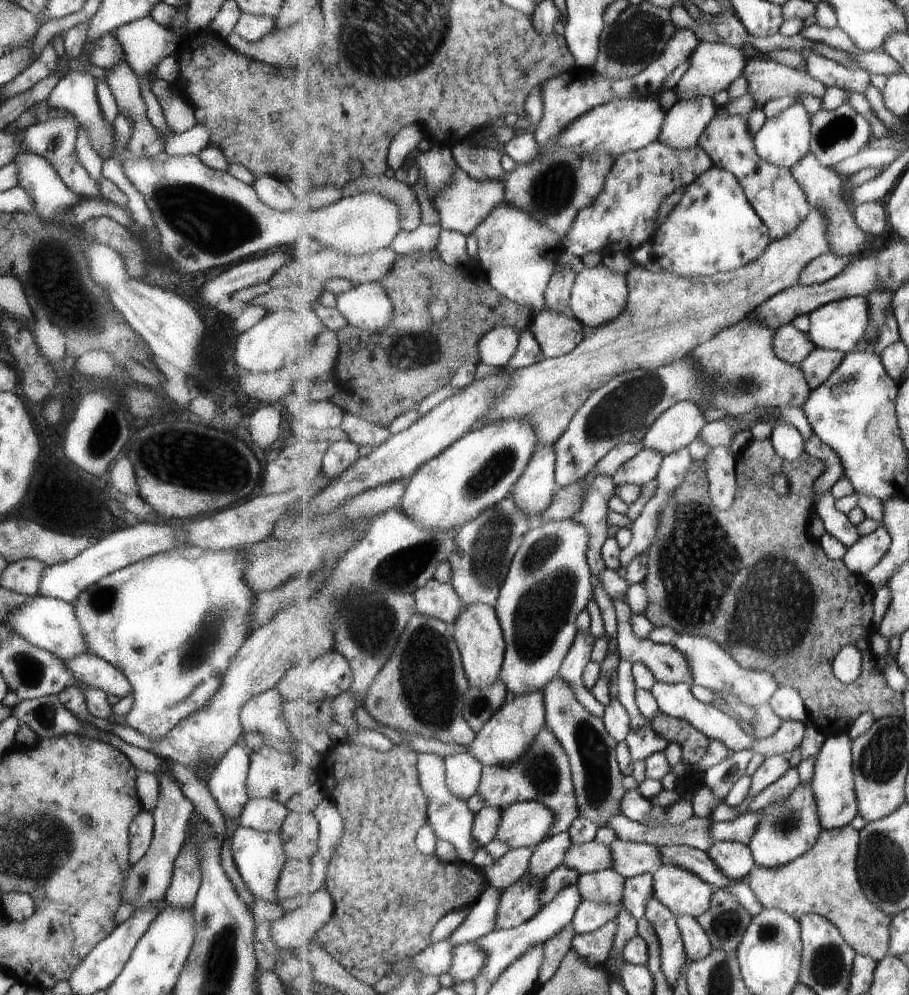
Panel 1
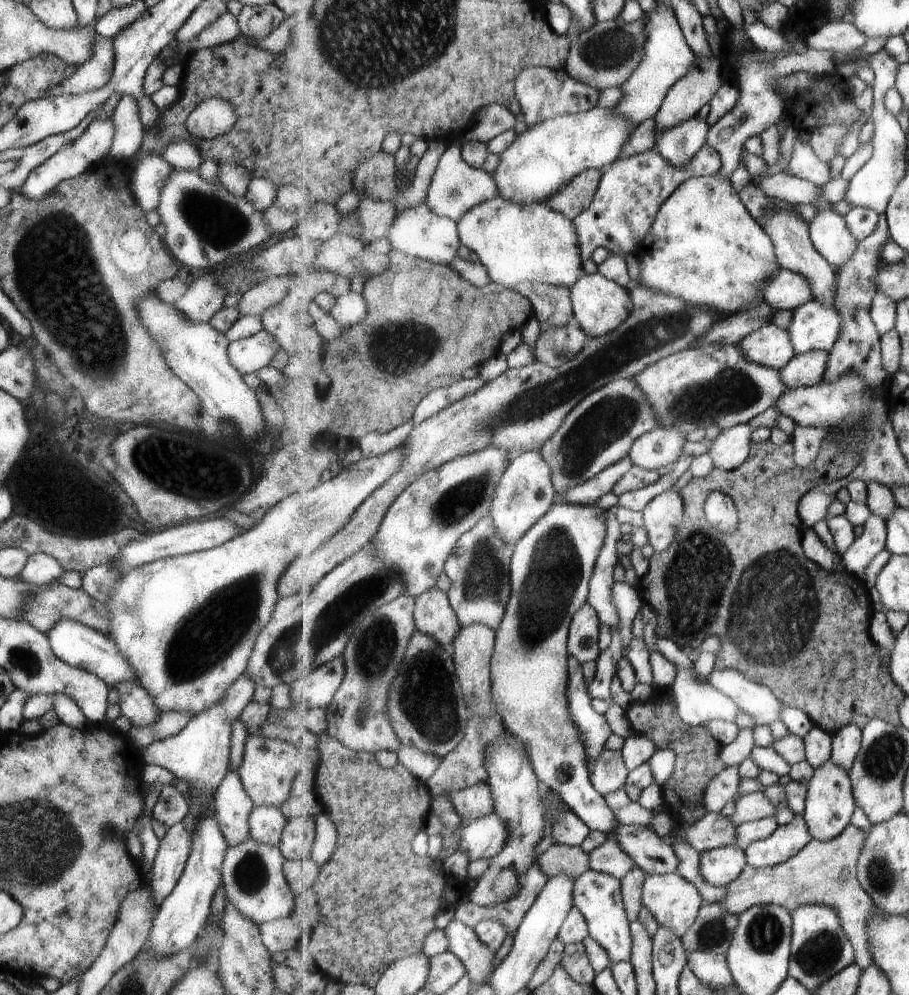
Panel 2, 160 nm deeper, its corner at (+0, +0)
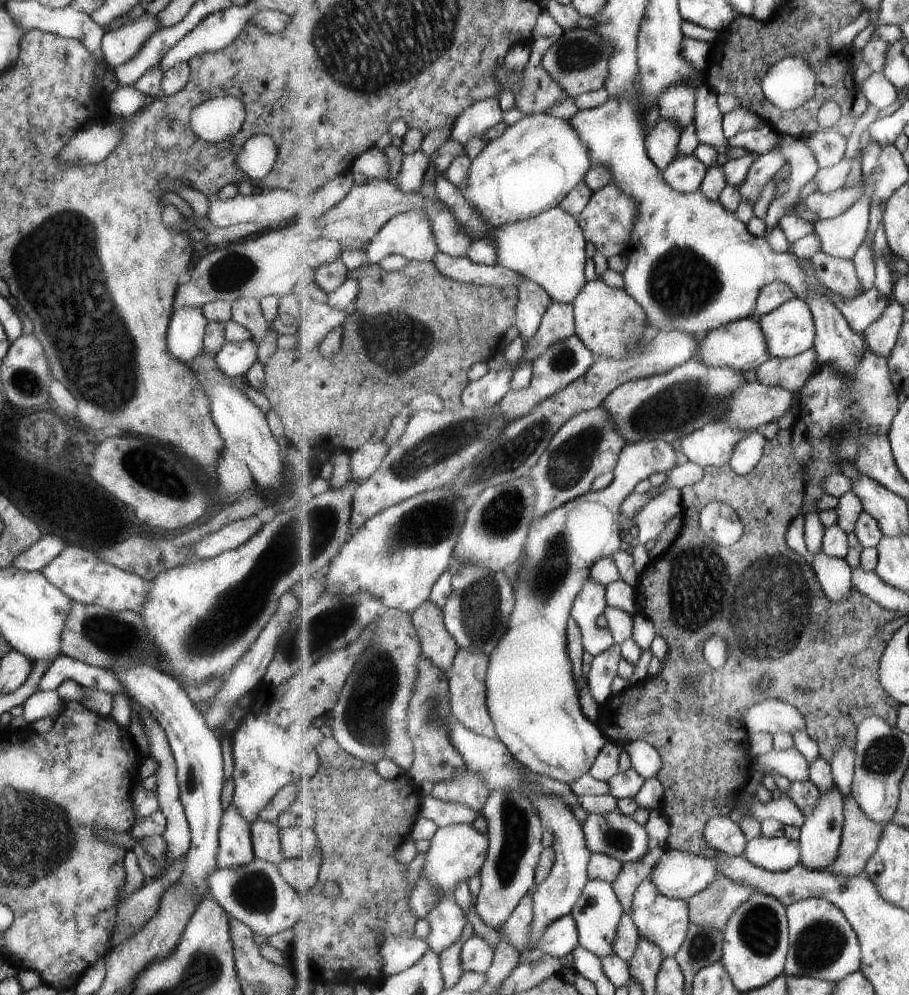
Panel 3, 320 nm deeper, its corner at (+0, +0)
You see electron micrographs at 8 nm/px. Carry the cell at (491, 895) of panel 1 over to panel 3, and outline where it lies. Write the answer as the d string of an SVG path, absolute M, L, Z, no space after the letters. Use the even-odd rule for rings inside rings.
M387 938L381 950L383 950L381 956L385 958L383 976L387 979L420 962L423 956L431 950L431 944L427 938Z

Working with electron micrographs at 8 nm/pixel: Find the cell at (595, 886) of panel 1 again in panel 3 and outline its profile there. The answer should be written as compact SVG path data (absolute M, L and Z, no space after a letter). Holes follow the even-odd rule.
M591 879L585 886L583 895L571 915L577 922L580 946L599 958L615 956L615 938L617 938L617 930L621 926L621 918L625 916L625 910L617 898L613 884Z

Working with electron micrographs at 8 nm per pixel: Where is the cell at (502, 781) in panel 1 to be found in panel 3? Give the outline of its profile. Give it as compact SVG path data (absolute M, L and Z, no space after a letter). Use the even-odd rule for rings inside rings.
M431 795L423 798L421 812L424 818L437 824L438 828L446 828L455 824L473 824L482 812L475 812L467 804L445 803Z

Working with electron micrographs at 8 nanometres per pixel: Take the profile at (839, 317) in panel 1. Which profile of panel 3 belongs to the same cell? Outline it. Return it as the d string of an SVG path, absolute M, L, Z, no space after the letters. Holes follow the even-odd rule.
M795 298L783 304L771 314L762 317L759 321L767 336L767 350L771 358L794 358L813 349L816 343L817 332L812 310L808 302Z

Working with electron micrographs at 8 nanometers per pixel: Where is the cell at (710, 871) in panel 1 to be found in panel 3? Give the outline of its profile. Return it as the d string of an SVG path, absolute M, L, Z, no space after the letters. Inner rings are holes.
M621 812L588 814L582 830L591 854L607 854L625 863L639 862L649 852L645 825Z

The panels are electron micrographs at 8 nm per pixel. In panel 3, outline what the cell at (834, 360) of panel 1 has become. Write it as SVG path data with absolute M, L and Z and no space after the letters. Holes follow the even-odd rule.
M813 348L794 358L771 358L755 371L754 377L767 386L781 386L801 393L819 366L819 354Z

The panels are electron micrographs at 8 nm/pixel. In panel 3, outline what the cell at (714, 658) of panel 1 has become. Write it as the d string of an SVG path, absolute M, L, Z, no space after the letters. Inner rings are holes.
M767 698L759 704L753 704L741 716L749 734L793 735L807 729L807 722L797 708L775 698Z

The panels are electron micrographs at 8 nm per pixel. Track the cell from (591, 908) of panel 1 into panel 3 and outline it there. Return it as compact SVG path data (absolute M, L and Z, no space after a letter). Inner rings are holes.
M572 915L565 916L561 920L555 920L545 936L541 936L539 949L544 954L551 954L555 958L568 956L580 944L577 922Z

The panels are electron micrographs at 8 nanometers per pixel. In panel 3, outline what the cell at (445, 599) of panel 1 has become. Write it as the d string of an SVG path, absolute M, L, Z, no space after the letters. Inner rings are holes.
M427 600L412 616L417 635L420 637L422 656L429 658L433 664L437 664L437 668L450 672L460 647L445 626L444 608L431 602L431 600Z

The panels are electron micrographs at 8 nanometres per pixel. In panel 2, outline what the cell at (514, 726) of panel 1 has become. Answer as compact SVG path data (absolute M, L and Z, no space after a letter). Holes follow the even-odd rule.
M505 732L503 740L495 740L487 750L485 764L489 774L488 784L495 796L494 816L501 816L501 820L509 826L509 842L505 850L491 859L487 872L478 880L468 897L470 902L480 906L497 906L499 902L505 902L519 892L521 878L535 864L535 850L545 834L547 810L541 800L542 785L537 779L533 762L529 760L529 752L517 736Z

